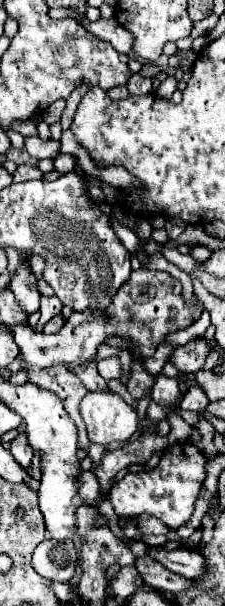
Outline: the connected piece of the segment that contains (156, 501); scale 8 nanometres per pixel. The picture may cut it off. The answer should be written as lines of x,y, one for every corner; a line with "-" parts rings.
175,444
169,446
161,462
151,472
127,474
123,480
115,482
111,488
111,504
119,518
137,518
147,512
167,524
171,530
187,524
193,514
193,504
199,496
201,484
205,480
205,462
207,458
193,444

